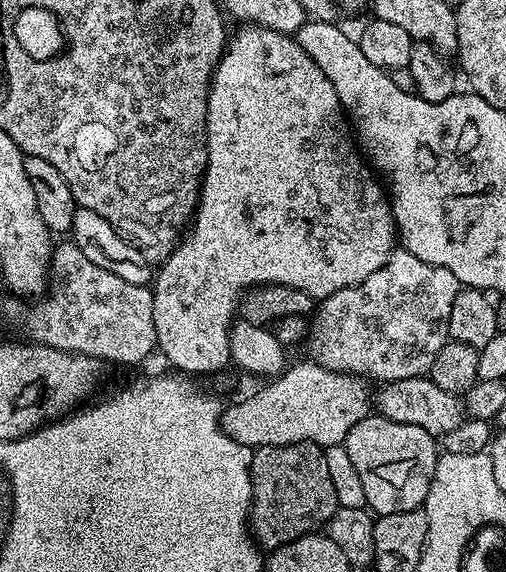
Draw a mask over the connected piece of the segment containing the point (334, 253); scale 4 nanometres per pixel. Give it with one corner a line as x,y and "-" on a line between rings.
247,25
239,30
243,31
237,32
236,35
234,32
230,36
227,50
215,66
215,72
211,74
211,87
207,90
207,167
203,170
203,178
199,184
199,202
195,204
194,216
189,226
182,232
171,255
162,260
160,267
163,268
160,271
158,268
153,275
151,296
153,297
155,341
158,350
160,352
163,350
163,359
172,368
177,366
177,361
174,361
175,321
181,319
179,317
179,311
183,311
181,307
189,305
195,293
203,289
207,279
213,279
213,281
221,279
225,283
243,283
244,285
237,285
237,293
240,296
256,285
274,285
301,289
312,301
322,301
341,289
349,289
365,281
369,273
377,273
377,269
385,265
385,261
391,256
397,243
395,219
391,216
388,196
380,180
373,174
372,168
365,162
364,156
357,150
356,140
349,130
343,107
339,104
337,89
333,89
329,77
325,77
325,73
317,69
317,61
313,61
313,57
309,57
292,36
282,35
281,32
268,27
254,25

